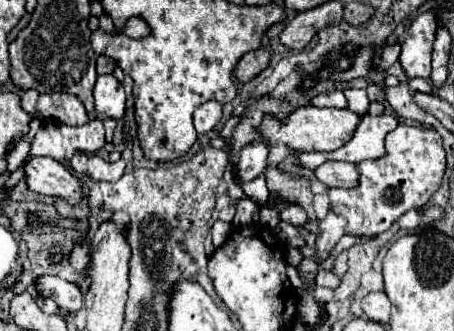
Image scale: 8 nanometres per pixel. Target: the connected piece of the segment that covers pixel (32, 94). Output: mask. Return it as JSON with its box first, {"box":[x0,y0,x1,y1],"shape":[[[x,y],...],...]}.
{"box":[21,89,39,113],"shape":[[[29,89],[29,91],[21,91],[21,105],[27,113],[35,113],[35,105],[37,105],[37,99],[39,99],[39,93]]]}

